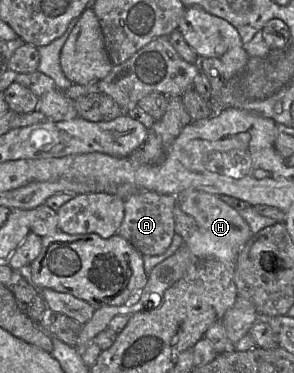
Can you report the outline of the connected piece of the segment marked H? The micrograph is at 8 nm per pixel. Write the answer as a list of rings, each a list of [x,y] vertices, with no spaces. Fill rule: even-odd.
[[[201,190],[184,191],[178,195],[177,204],[182,211],[193,217],[197,229],[178,249],[178,251],[157,264],[148,275],[147,284],[135,299],[129,304],[121,306],[105,306],[95,310],[92,318],[82,326],[76,350],[82,355],[88,345],[102,331],[108,328],[111,319],[117,315],[131,316],[143,310],[150,310],[160,306],[165,291],[180,280],[192,264],[197,264],[206,258],[216,258],[222,262],[236,261],[247,241],[253,236],[248,223],[241,214],[226,204],[215,194]]]

